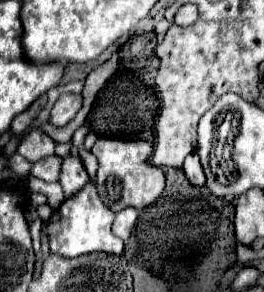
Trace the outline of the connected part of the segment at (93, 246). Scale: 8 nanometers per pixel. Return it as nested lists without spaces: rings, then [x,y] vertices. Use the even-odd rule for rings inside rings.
[[[91,181],[73,199],[63,201],[63,205],[53,211],[49,227],[47,227],[51,253],[61,255],[65,259],[81,257],[87,253],[121,255],[123,253],[123,241],[111,233],[111,223],[113,223],[113,213],[101,203],[101,199],[95,191],[95,185]]]

